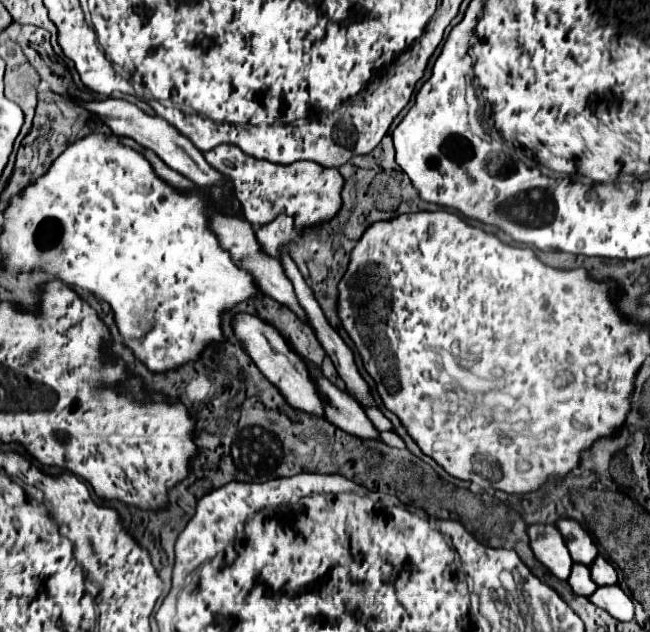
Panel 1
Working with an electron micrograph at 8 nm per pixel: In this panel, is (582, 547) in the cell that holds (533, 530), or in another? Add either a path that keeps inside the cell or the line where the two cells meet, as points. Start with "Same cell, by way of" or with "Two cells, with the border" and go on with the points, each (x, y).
Two cells, with the border (554, 523), (555, 526), (560, 530), (560, 533), (564, 538), (564, 543), (566, 543), (568, 551), (571, 553), (573, 563)

